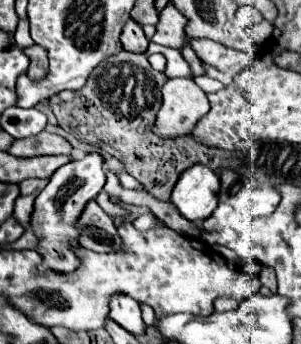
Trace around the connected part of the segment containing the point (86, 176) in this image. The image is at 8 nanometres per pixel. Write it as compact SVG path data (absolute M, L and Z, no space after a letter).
M89 152L81 160L71 160L59 170L55 170L49 184L35 198L35 208L31 216L31 230L39 236L39 252L43 254L41 270L57 270L71 272L77 266L77 258L69 252L71 246L77 244L79 232L73 228L77 216L81 214L87 200L95 198L95 194L105 184L105 158L99 152Z

